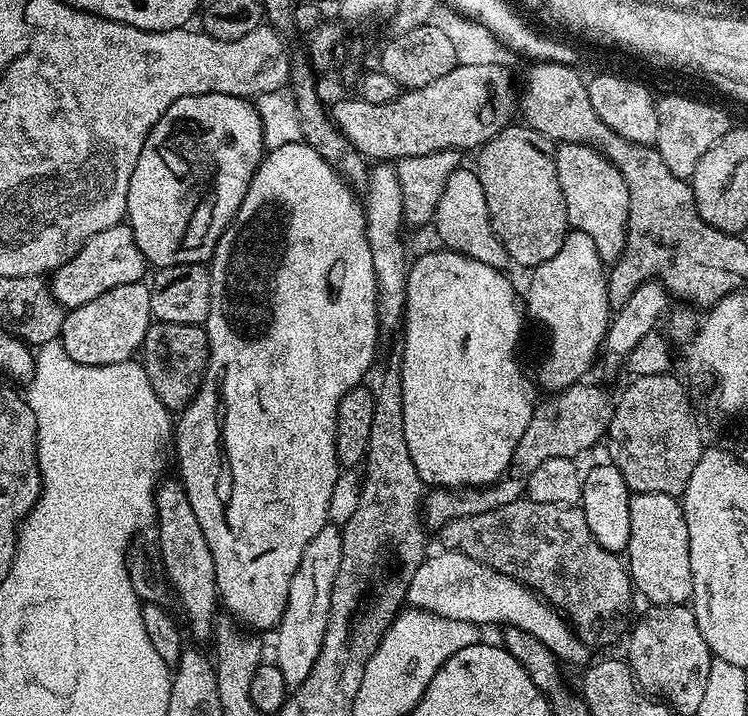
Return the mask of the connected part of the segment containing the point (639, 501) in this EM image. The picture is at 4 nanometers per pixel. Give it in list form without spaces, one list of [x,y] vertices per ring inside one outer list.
[[[666,494],[629,495],[630,502],[630,542],[626,553],[628,575],[637,593],[649,601],[649,605],[688,604],[692,598],[692,575],[690,574],[690,534],[686,530],[684,505],[675,496]]]

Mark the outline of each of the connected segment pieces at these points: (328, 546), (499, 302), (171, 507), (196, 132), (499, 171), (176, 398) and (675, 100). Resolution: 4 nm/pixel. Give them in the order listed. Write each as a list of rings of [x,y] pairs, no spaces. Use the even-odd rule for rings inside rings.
[[[328,523],[314,534],[314,539],[306,546],[298,570],[290,582],[290,594],[276,635],[276,656],[274,663],[282,670],[289,689],[299,688],[310,674],[318,654],[322,650],[322,638],[326,634],[326,622],[330,614],[330,590],[334,590],[334,578],[342,562],[342,531],[335,523]]]
[[[439,250],[439,251],[440,251],[440,252],[428,252],[428,253],[426,253],[426,254],[425,254],[425,256],[420,256],[420,257],[418,257],[418,258],[417,258],[417,260],[416,260],[416,257],[415,257],[415,259],[413,259],[413,260],[412,260],[412,261],[411,261],[411,264],[410,264],[410,267],[409,267],[409,269],[408,269],[408,285],[407,285],[407,286],[406,286],[406,306],[405,306],[405,307],[404,307],[404,313],[405,313],[405,321],[404,321],[404,327],[403,327],[403,330],[402,330],[402,337],[403,337],[403,336],[404,336],[404,352],[403,352],[403,351],[402,351],[402,355],[401,355],[401,356],[400,356],[400,373],[401,373],[401,374],[402,374],[402,418],[403,418],[403,419],[404,419],[404,421],[405,421],[405,422],[406,422],[406,447],[408,447],[408,448],[409,448],[409,449],[410,449],[410,459],[411,459],[411,460],[412,460],[412,461],[413,461],[413,462],[414,462],[414,467],[416,467],[416,469],[417,469],[417,470],[418,470],[418,474],[419,474],[419,475],[420,475],[420,477],[421,477],[421,478],[422,478],[422,482],[423,482],[423,483],[424,483],[424,484],[425,484],[425,486],[431,486],[431,487],[432,487],[432,488],[455,488],[455,489],[457,489],[457,488],[482,488],[482,487],[484,487],[484,485],[485,485],[485,484],[495,484],[495,483],[496,483],[496,481],[497,481],[497,480],[499,480],[499,479],[500,479],[500,477],[501,477],[501,476],[503,476],[503,474],[504,474],[504,471],[506,471],[506,470],[507,470],[507,469],[508,469],[508,467],[509,467],[509,466],[510,466],[510,458],[514,458],[514,446],[518,446],[518,438],[522,438],[522,434],[523,434],[523,432],[524,432],[524,431],[525,431],[525,430],[526,430],[526,426],[530,426],[530,418],[531,418],[531,417],[532,417],[532,411],[533,411],[533,410],[534,410],[534,409],[535,409],[535,408],[536,408],[536,406],[537,406],[537,403],[538,403],[538,395],[537,395],[537,396],[536,396],[536,392],[537,392],[537,389],[536,389],[536,388],[535,388],[535,387],[534,387],[534,384],[533,384],[533,388],[534,388],[534,389],[532,389],[532,384],[531,384],[531,382],[530,382],[530,381],[528,381],[528,376],[527,376],[527,374],[526,374],[526,373],[524,373],[524,372],[523,372],[523,370],[522,370],[522,369],[520,369],[520,364],[519,364],[519,362],[518,362],[518,361],[516,361],[516,347],[518,347],[518,346],[519,346],[519,344],[520,344],[520,331],[522,331],[522,330],[523,330],[523,328],[524,328],[524,320],[525,320],[525,321],[526,321],[526,312],[525,312],[525,309],[524,309],[524,308],[523,308],[523,307],[522,307],[522,296],[521,296],[521,293],[520,293],[520,296],[519,296],[519,294],[518,294],[518,293],[516,293],[516,288],[515,288],[515,286],[514,286],[514,285],[512,285],[512,284],[511,284],[511,282],[510,282],[510,281],[508,281],[508,280],[507,280],[507,278],[506,278],[506,277],[504,277],[504,275],[505,275],[505,273],[504,273],[504,272],[503,272],[503,271],[501,271],[501,269],[499,269],[499,268],[495,268],[495,267],[494,267],[494,266],[486,266],[486,262],[478,262],[478,261],[477,261],[477,260],[475,260],[475,259],[474,259],[474,258],[466,258],[466,257],[465,257],[465,256],[463,256],[463,255],[462,255],[462,254],[458,254],[458,253],[457,253],[457,252],[449,252],[449,251],[447,251],[447,250]]]
[[[164,478],[156,485],[156,518],[160,536],[160,558],[164,563],[165,574],[171,591],[176,596],[180,595],[180,606],[184,610],[184,616],[188,619],[186,632],[189,637],[196,640],[211,641],[214,629],[218,623],[216,608],[220,604],[220,591],[216,585],[216,571],[214,570],[214,554],[210,554],[210,542],[206,542],[206,534],[202,534],[202,526],[198,526],[198,518],[194,509],[190,507],[190,498],[186,498],[186,490],[179,479],[168,480]]]
[[[198,94],[178,98],[177,102],[174,102],[174,106],[170,106],[170,110],[166,110],[166,114],[162,114],[162,118],[158,118],[158,122],[150,130],[150,134],[142,146],[142,154],[138,154],[138,166],[134,166],[134,174],[130,174],[126,223],[134,234],[134,242],[138,242],[138,250],[142,250],[149,265],[153,269],[159,270],[170,266],[204,264],[211,261],[222,234],[230,226],[234,214],[238,214],[238,206],[242,206],[242,198],[246,198],[246,190],[252,181],[252,175],[256,173],[256,168],[265,155],[262,122],[258,118],[255,105],[245,97],[231,96],[230,94]]]
[[[513,122],[481,144],[475,156],[474,171],[482,182],[482,194],[486,194],[490,222],[506,246],[509,261],[531,270],[554,258],[568,237],[570,225],[562,186],[558,186],[553,141],[523,123]]]
[[[153,322],[146,330],[142,363],[154,386],[154,394],[169,410],[183,410],[198,394],[208,365],[208,334],[201,325]]]
[[[660,96],[656,102],[658,114],[658,138],[655,148],[662,154],[662,162],[670,169],[670,174],[688,180],[698,170],[698,161],[710,146],[714,146],[728,133],[728,116],[716,104],[695,100],[692,96]]]

